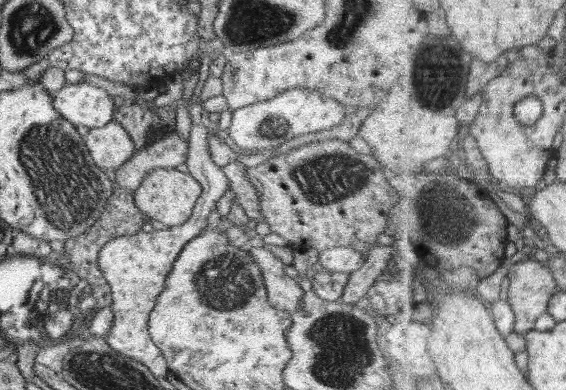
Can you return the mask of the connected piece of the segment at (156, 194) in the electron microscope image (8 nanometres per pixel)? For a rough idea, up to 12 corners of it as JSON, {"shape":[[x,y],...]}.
{"shape":[[177,168],[151,170],[134,203],[169,227],[185,223],[202,185]]}

